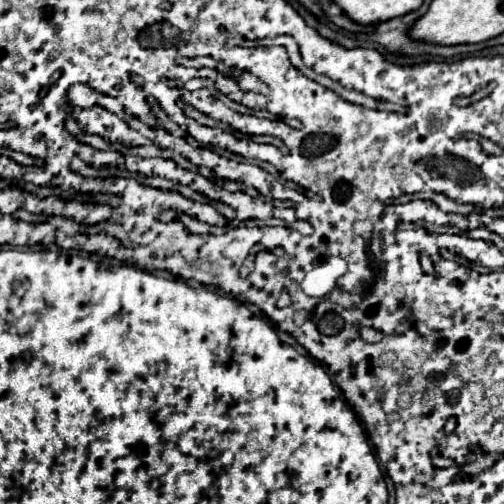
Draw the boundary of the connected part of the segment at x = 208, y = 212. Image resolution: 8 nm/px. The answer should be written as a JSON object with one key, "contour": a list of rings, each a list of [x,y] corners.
{"contour":[[[208,204],[206,209],[200,209],[200,219],[198,220],[216,226],[224,226],[227,224],[227,219],[215,210],[211,204]]]}

